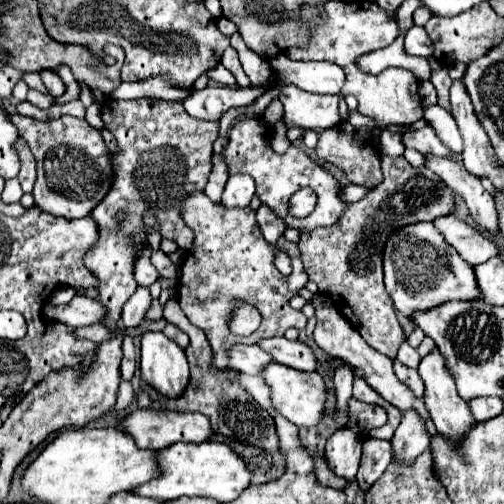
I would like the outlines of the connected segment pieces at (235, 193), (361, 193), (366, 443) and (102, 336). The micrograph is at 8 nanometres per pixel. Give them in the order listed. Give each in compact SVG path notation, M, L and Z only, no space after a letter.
M247 174L229 176L227 186L223 190L221 204L225 208L247 208L255 194L255 182Z
M349 184L343 187L343 194L341 194L341 198L348 203L357 202L365 197L370 190L371 189L364 186Z
M375 438L363 440L363 458L357 472L357 482L363 492L367 492L367 488L383 474L391 458L393 458L391 440L375 440Z
M93 324L93 326L87 326L87 328L81 326L81 328L75 330L75 334L77 334L77 338L87 338L91 342L103 342L103 340L111 338L111 332L101 324Z

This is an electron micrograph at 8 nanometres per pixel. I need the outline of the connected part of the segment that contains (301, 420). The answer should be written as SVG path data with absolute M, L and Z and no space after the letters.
M271 362L269 366L265 366L265 370L261 370L261 378L271 388L271 404L277 414L297 426L313 426L319 422L325 404L325 382L317 372L293 370L289 366Z

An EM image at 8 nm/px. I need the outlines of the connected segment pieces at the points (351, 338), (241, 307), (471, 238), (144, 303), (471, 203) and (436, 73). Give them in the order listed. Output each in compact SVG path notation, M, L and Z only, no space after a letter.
M315 302L313 306L315 306L315 316L317 316L317 326L315 326L313 338L315 338L315 344L317 344L321 350L325 350L329 356L343 358L345 362L349 362L349 366L361 370L365 382L367 382L375 392L379 392L387 402L391 402L393 406L397 406L399 410L415 408L421 416L429 418L423 400L415 398L413 392L411 392L405 384L401 384L401 382L397 380L397 376L393 374L393 360L391 360L391 358L385 358L385 354L377 354L377 350L373 350L373 348L361 338L361 334L357 334L357 330L353 330L353 326L349 326L349 322L345 322L345 318L339 314L339 310L333 308L331 304Z
M240 300L235 301L236 309L229 323L230 330L240 336L248 336L255 332L262 321L259 311Z
M441 216L433 220L435 228L441 230L445 242L449 242L461 258L469 264L481 264L493 256L497 256L495 244L475 226L467 226L465 222L457 220L455 216Z
M137 288L137 292L125 302L123 306L123 324L127 330L137 328L141 322L145 322L145 314L151 304L151 294L147 288Z
M427 156L425 166L433 170L447 186L451 186L457 194L463 196L471 218L475 220L475 226L485 230L491 236L499 234L497 226L497 208L493 196L481 186L481 180L473 174L469 174L463 166L459 166L455 160L439 158L439 156Z
M429 58L429 66L431 66L431 82L437 88L439 94L439 104L449 110L449 88L451 88L451 78L447 74L447 68L441 66L441 62L435 62L433 58Z

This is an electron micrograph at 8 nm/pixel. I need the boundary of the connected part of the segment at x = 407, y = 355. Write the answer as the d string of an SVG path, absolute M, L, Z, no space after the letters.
M403 342L401 348L399 348L399 354L397 354L397 360L399 360L401 364L405 364L407 368L417 368L421 356L417 354L415 348L411 348L407 342Z

